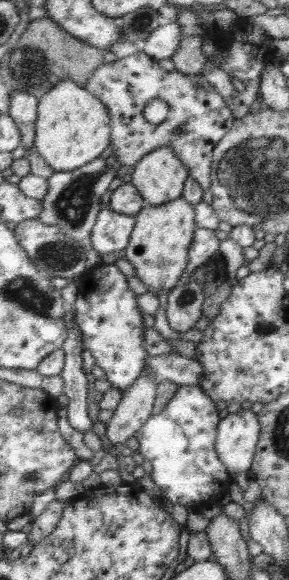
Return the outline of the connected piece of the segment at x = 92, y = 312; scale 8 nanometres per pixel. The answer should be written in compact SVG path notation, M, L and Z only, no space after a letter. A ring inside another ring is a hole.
M102 264L99 267L85 271L79 282L75 309L77 310L76 322L82 331L84 347L91 351L95 359L95 368L98 374L106 378L111 383L112 388L116 388L125 394L125 390L141 375L144 370L145 358L149 356L143 347L144 329L146 328L141 316L141 308L137 305L137 296L127 286L126 275L123 275L115 265Z

